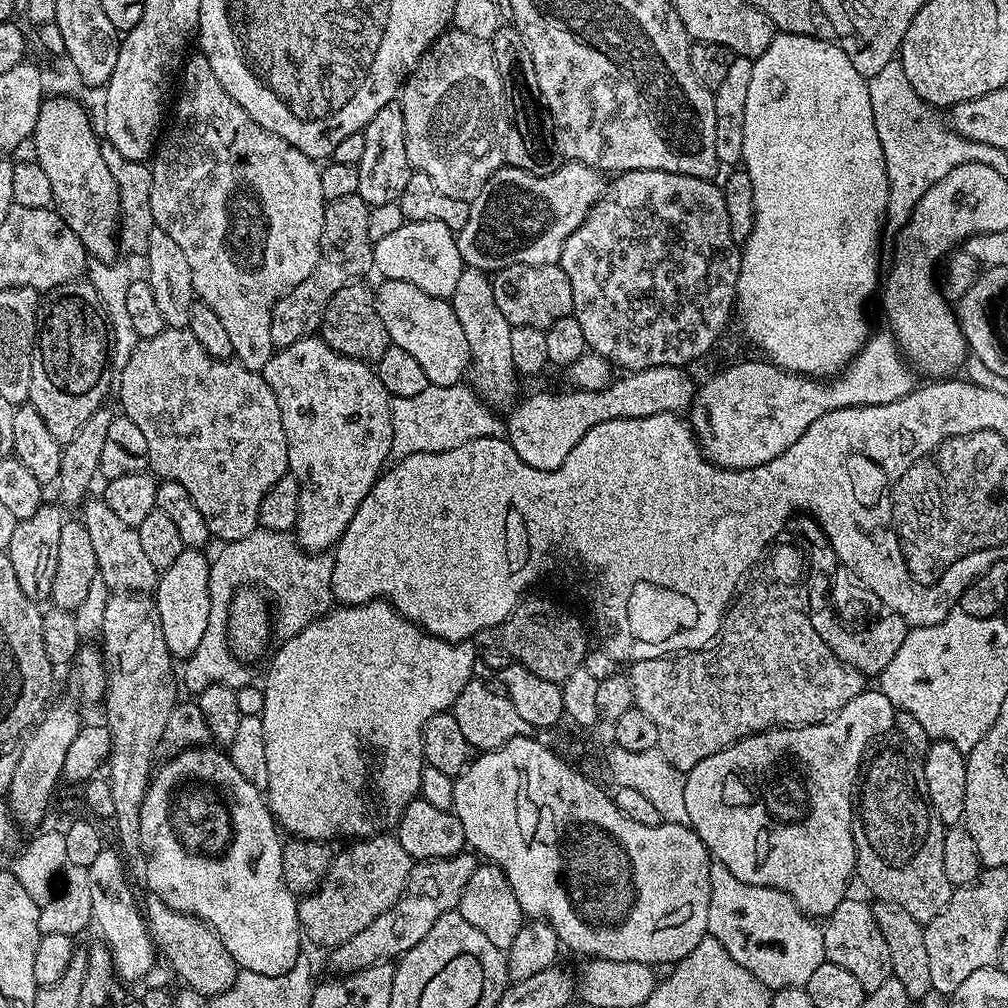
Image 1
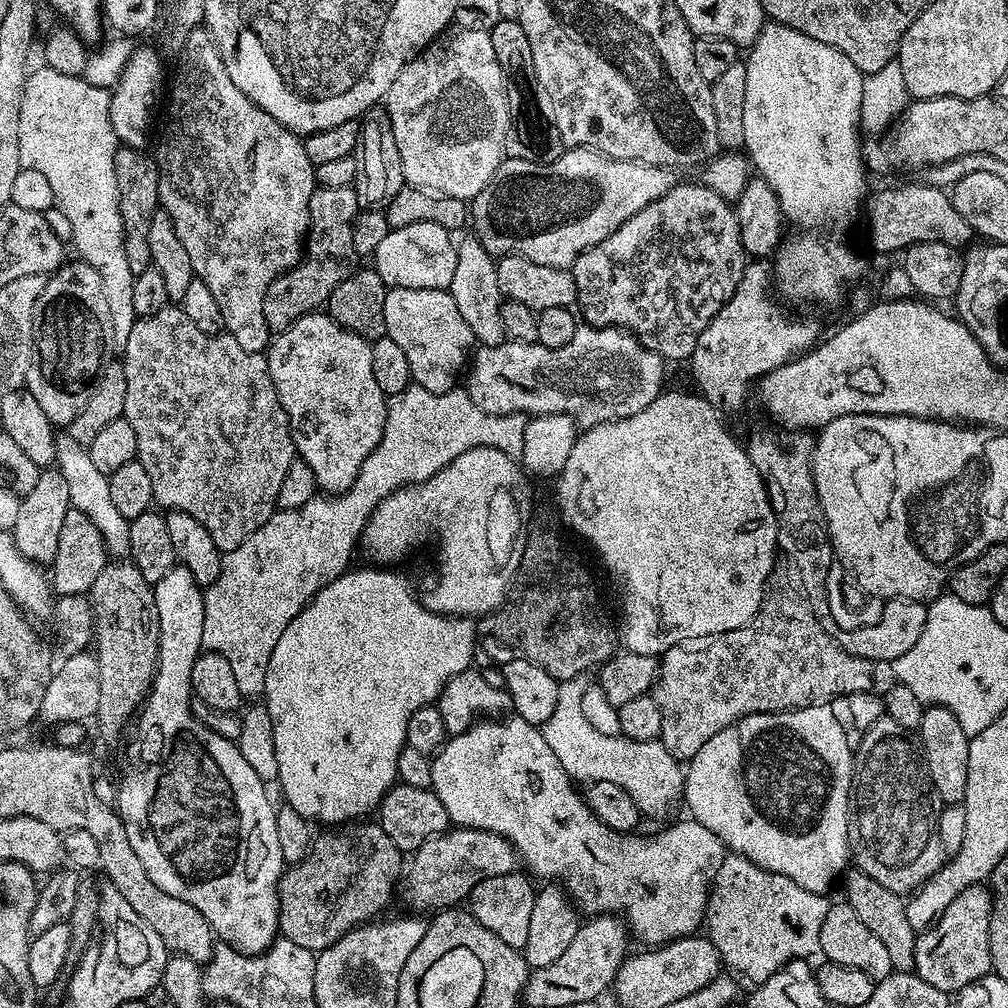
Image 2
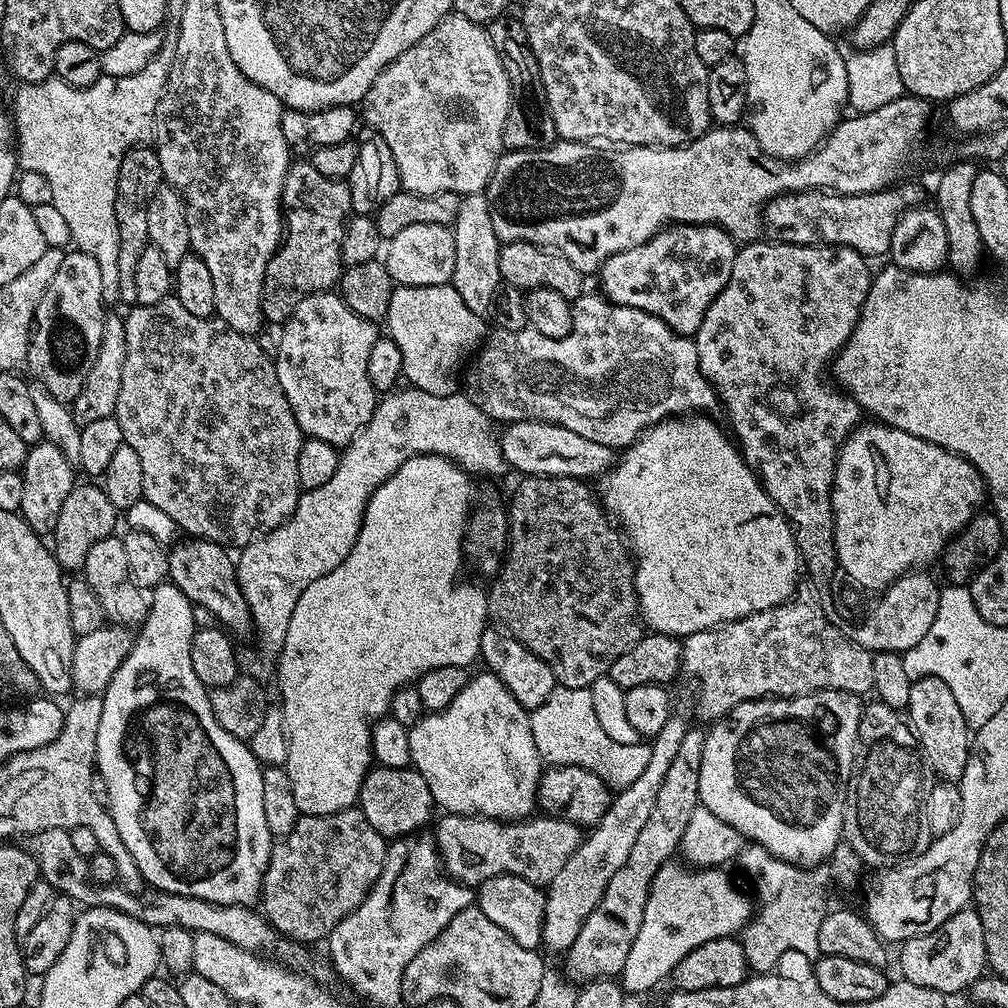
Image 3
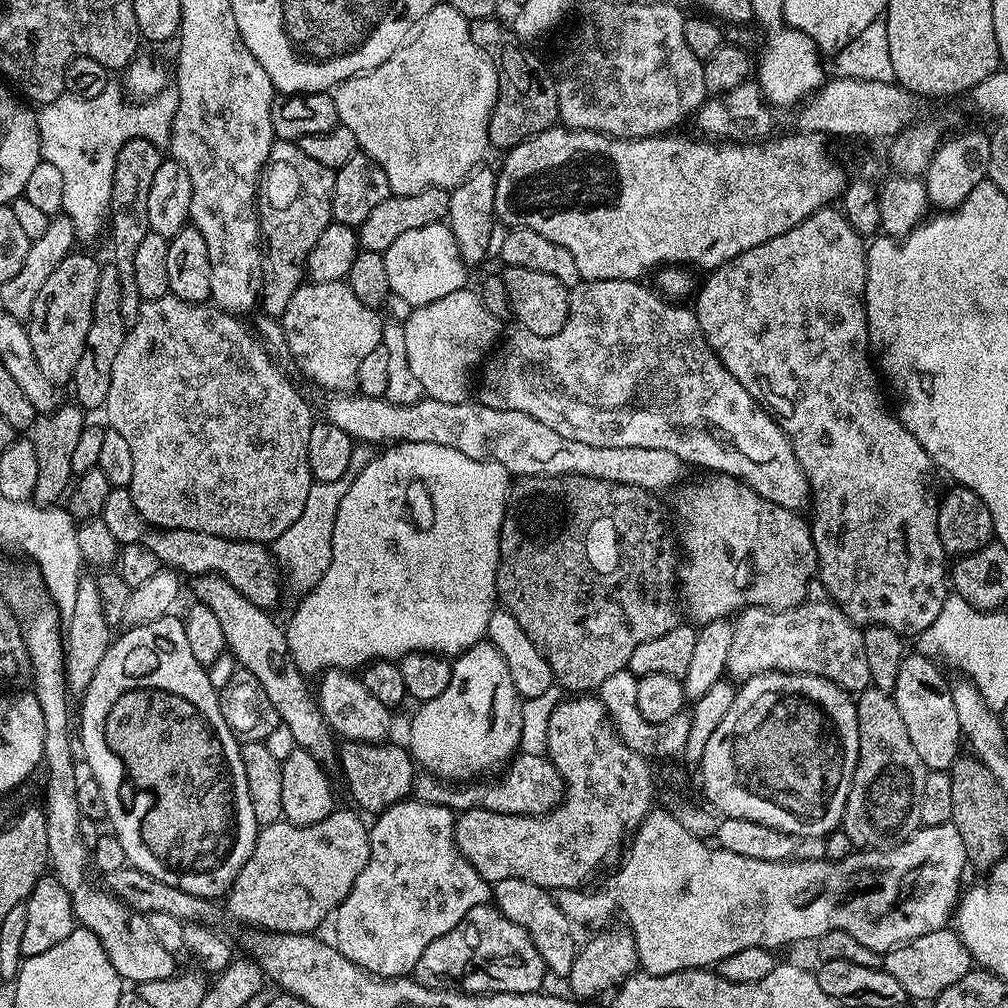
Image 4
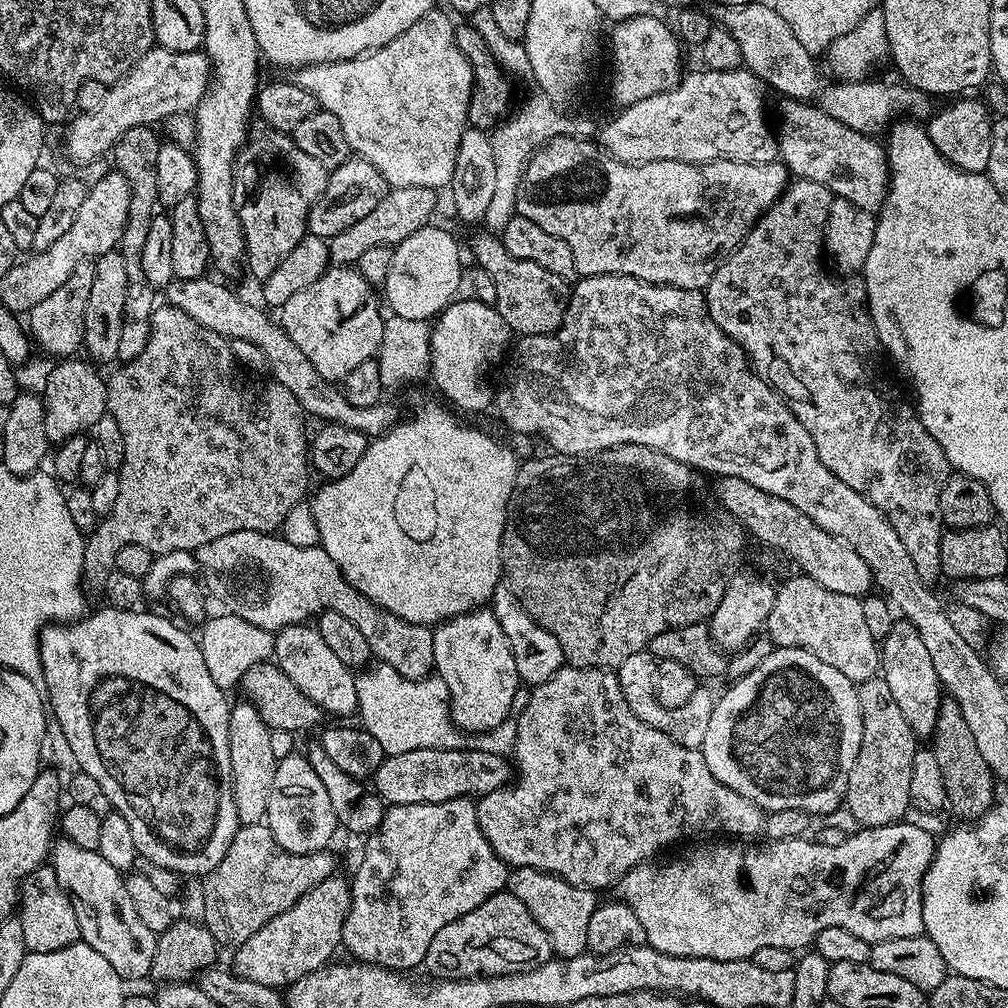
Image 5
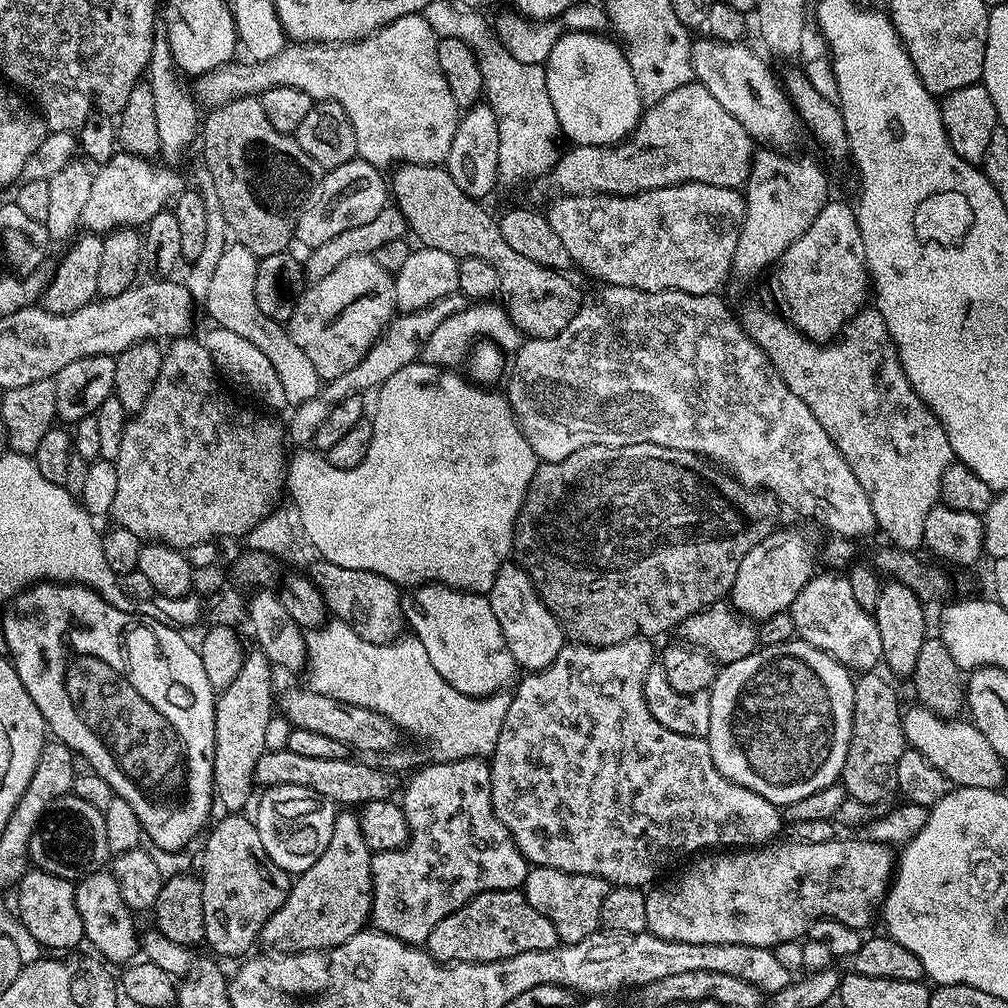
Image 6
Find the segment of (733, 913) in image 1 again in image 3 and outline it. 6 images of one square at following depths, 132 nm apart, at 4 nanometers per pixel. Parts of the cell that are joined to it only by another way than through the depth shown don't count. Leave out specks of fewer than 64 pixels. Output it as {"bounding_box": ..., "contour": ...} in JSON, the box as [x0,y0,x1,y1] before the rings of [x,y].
{"bounding_box":[739,844,831,974],"contour":[[[753,844],[741,849],[739,864],[758,880],[756,913],[740,934],[749,967],[758,974],[771,973],[788,952],[796,952],[810,962],[818,960],[822,954],[818,946],[818,929],[828,911],[824,888],[831,881],[830,866],[824,863],[805,868],[787,863],[770,855],[764,847]]]}

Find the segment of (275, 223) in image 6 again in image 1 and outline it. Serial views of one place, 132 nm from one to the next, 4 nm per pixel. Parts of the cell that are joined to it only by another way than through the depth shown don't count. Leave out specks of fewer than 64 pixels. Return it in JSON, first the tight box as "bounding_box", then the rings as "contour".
{"bounding_box":[270,194,374,349],"contour":[[[359,194],[325,203],[318,262],[310,278],[291,288],[270,314],[270,342],[273,349],[294,346],[294,342],[302,338],[317,335],[326,306],[336,297],[338,290],[363,281],[364,275],[373,271],[374,241],[370,238],[369,207]]]}

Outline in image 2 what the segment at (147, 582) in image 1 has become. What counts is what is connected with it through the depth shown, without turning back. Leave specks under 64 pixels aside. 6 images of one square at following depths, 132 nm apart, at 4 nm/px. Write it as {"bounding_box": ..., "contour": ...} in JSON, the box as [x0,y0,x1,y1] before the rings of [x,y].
{"bounding_box":[55,435,130,557],"contour":[[[57,435],[55,467],[59,468],[66,478],[72,507],[82,510],[82,514],[86,514],[86,518],[90,518],[90,522],[98,526],[98,534],[102,534],[104,549],[108,551],[109,557],[127,557],[130,553],[130,521],[115,508],[110,494],[109,476],[101,474],[95,468],[94,462],[90,462],[87,447],[76,444],[70,435]]]}

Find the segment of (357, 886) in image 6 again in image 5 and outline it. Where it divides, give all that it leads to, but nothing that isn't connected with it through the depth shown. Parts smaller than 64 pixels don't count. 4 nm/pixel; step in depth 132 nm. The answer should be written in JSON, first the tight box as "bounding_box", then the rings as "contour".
{"bounding_box":[230,874,352,990],"contour":[[[333,874],[330,878],[318,882],[318,886],[314,886],[309,892],[302,894],[302,898],[298,898],[298,902],[294,902],[294,906],[290,906],[290,910],[270,918],[270,922],[266,922],[266,926],[262,926],[262,930],[258,930],[258,934],[250,934],[250,938],[246,938],[246,942],[242,942],[235,949],[236,957],[233,958],[232,964],[230,963],[231,971],[235,972],[237,976],[241,976],[243,980],[258,982],[258,986],[270,986],[277,990],[287,989],[288,985],[296,984],[298,978],[311,972],[317,972],[335,957],[332,955],[335,954],[336,947],[338,949],[341,947],[342,930],[351,901],[352,890],[349,881],[343,880],[340,874]]]}

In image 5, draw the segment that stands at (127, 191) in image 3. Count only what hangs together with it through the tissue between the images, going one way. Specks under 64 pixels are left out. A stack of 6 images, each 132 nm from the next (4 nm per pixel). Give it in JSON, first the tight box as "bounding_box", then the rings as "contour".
{"bounding_box":[110,127,162,362],"contour":[[[155,127],[135,128],[126,130],[122,138],[112,147],[110,160],[113,160],[115,171],[122,174],[128,183],[128,217],[126,226],[122,230],[122,238],[118,251],[126,262],[126,282],[128,283],[128,297],[122,318],[122,331],[118,342],[116,360],[127,362],[138,358],[142,350],[146,350],[146,342],[152,333],[152,314],[158,307],[157,289],[146,282],[146,274],[142,270],[142,245],[146,242],[146,233],[150,230],[150,222],[158,214],[158,150],[162,143],[162,136],[156,133]]]}

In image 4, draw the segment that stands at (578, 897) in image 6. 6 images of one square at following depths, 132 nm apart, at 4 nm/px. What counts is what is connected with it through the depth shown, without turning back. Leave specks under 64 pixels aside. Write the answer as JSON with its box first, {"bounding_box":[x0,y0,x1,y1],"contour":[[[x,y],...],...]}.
{"bounding_box":[492,878,578,978],"contour":[[[502,878],[495,881],[492,889],[492,900],[494,906],[510,922],[522,926],[526,934],[530,934],[530,942],[542,954],[542,962],[549,973],[552,972],[560,978],[566,978],[570,974],[570,966],[574,966],[574,958],[578,951],[578,939],[572,933],[573,921],[562,914],[562,910],[554,902],[551,891],[547,888],[534,886],[534,882],[526,882],[522,878]]]}

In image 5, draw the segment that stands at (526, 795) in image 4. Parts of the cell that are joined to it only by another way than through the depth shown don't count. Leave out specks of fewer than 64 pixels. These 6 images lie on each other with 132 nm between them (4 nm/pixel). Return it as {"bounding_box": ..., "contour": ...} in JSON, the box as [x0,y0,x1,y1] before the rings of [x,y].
{"bounding_box":[372,747,512,805],"contour":[[[422,747],[385,757],[372,775],[373,789],[387,805],[446,802],[456,797],[479,798],[504,787],[512,778],[511,763],[503,755],[473,748]]]}

